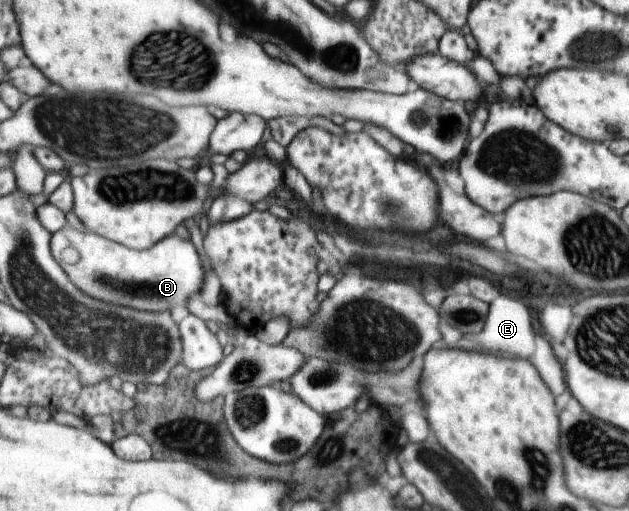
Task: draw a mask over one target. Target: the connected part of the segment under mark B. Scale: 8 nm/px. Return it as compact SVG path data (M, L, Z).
M67 225L57 232L53 232L50 240L51 250L55 260L64 267L72 277L73 284L81 288L85 294L93 296L95 300L105 300L109 304L117 306L129 306L135 310L145 310L145 312L171 312L175 308L187 306L193 294L201 294L205 282L207 282L207 266L203 264L201 254L197 252L197 246L191 238L181 238L181 236L169 236L161 242L157 242L149 250L135 250L121 243L102 237L96 232L85 228L79 230L72 225Z

